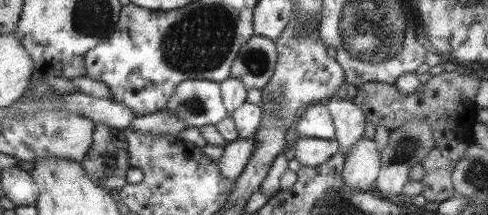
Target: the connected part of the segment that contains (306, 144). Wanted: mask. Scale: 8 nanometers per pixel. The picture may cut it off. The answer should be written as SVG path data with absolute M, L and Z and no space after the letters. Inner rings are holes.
M301 136L294 144L295 158L303 165L318 167L342 150L338 139L322 140Z

